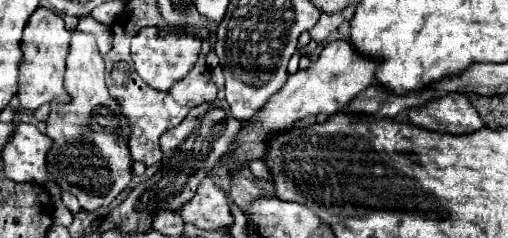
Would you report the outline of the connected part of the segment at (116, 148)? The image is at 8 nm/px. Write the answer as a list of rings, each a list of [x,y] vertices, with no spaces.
[[[72,31],[64,83],[72,99],[69,103],[51,105],[46,123],[46,135],[54,141],[48,153],[48,173],[60,189],[78,199],[84,211],[96,211],[130,185],[132,157],[128,137],[132,127],[122,115],[118,101],[108,93],[104,59],[100,57],[92,35]]]

